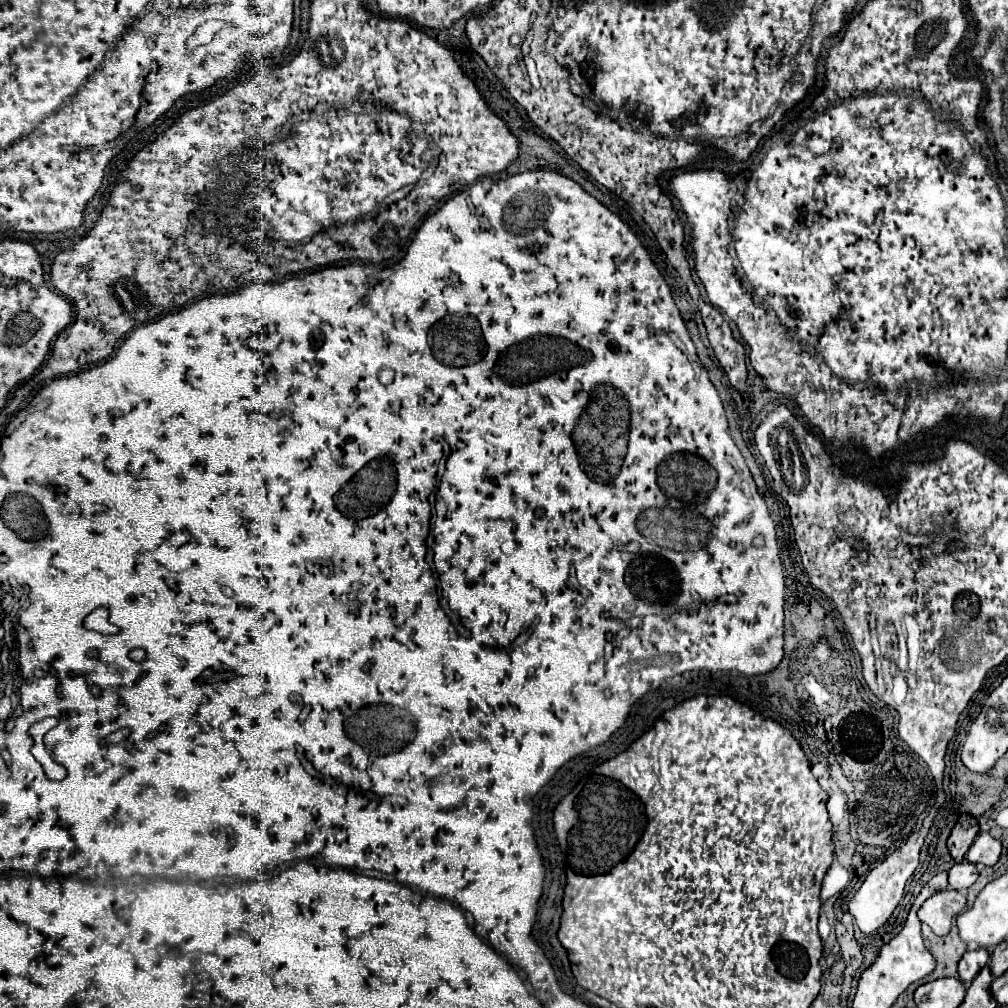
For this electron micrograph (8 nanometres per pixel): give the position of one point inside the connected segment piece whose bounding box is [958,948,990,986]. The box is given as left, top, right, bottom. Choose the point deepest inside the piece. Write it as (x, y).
(972, 962)

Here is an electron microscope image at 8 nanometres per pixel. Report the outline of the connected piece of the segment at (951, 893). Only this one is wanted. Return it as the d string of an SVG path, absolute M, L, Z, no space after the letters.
M940 890L932 894L918 910L920 922L928 924L934 934L944 936L950 930L952 918L966 908L966 896L960 890Z

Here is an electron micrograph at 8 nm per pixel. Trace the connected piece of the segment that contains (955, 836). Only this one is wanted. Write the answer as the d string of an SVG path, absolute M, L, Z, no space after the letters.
M962 814L948 838L948 850L950 856L954 858L954 862L962 862L964 854L968 852L970 844L974 842L976 834L978 834L978 822L970 816L970 814Z

